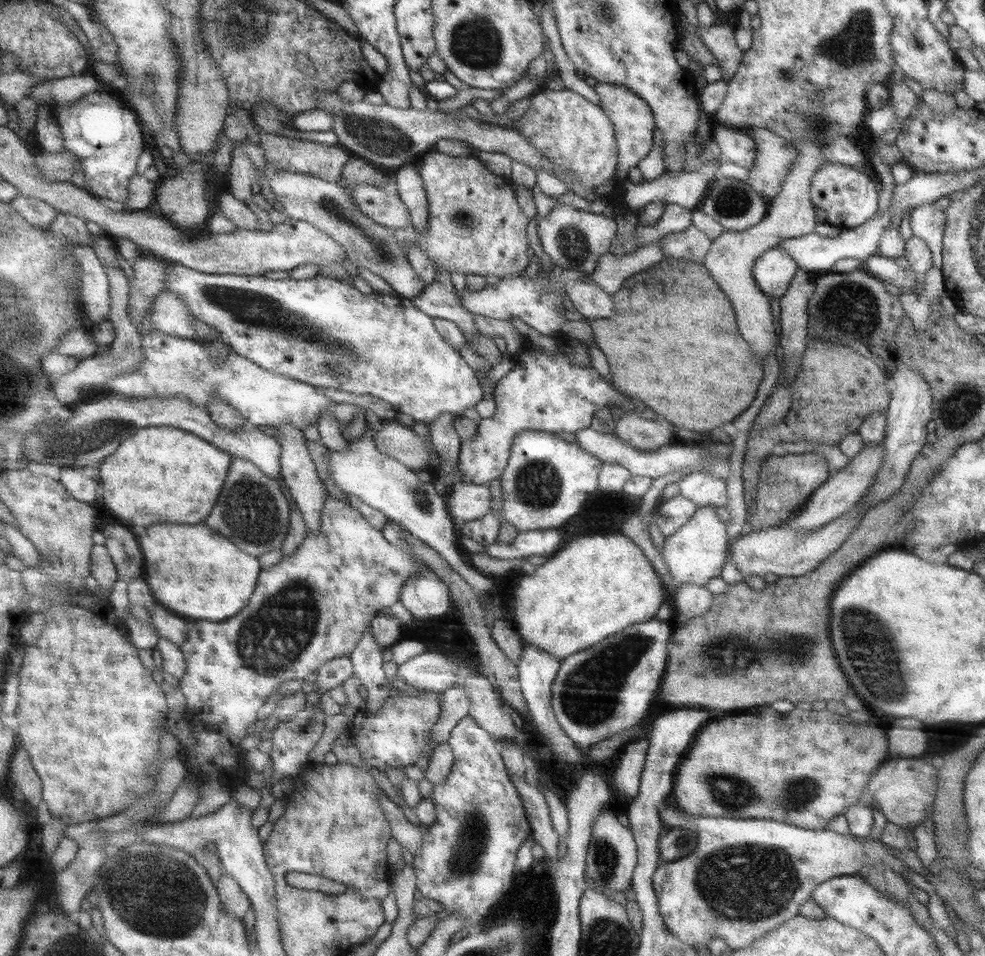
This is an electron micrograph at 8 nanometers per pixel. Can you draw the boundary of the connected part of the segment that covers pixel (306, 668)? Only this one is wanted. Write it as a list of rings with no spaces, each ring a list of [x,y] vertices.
[[[328,495],[321,523],[321,531],[309,531],[308,540],[300,546],[296,556],[285,556],[282,564],[262,572],[251,604],[239,616],[224,622],[192,621],[188,640],[181,646],[189,666],[188,674],[181,680],[189,700],[185,717],[198,739],[195,751],[189,752],[193,759],[183,782],[189,780],[200,799],[210,776],[217,776],[231,791],[246,782],[242,780],[242,772],[248,770],[244,748],[245,738],[250,737],[248,728],[258,724],[261,710],[278,688],[290,680],[306,681],[333,658],[352,654],[372,622],[402,598],[406,580],[422,572],[419,559],[392,544],[384,531],[376,528],[351,502]]]

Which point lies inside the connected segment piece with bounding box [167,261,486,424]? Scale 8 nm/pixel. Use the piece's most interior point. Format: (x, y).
(323, 331)

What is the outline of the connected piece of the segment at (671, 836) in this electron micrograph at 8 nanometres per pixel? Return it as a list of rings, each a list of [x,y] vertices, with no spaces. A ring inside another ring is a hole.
[[[672,827],[666,829],[659,840],[661,862],[663,860],[683,859],[695,850],[697,834],[687,828]]]

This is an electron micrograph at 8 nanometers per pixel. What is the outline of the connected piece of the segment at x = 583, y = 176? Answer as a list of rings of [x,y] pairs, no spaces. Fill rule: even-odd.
[[[572,90],[558,93],[537,91],[527,113],[516,123],[516,130],[548,157],[553,169],[568,169],[573,174],[571,177],[586,190],[597,190],[614,176],[618,162],[614,124],[600,105],[589,102]]]

